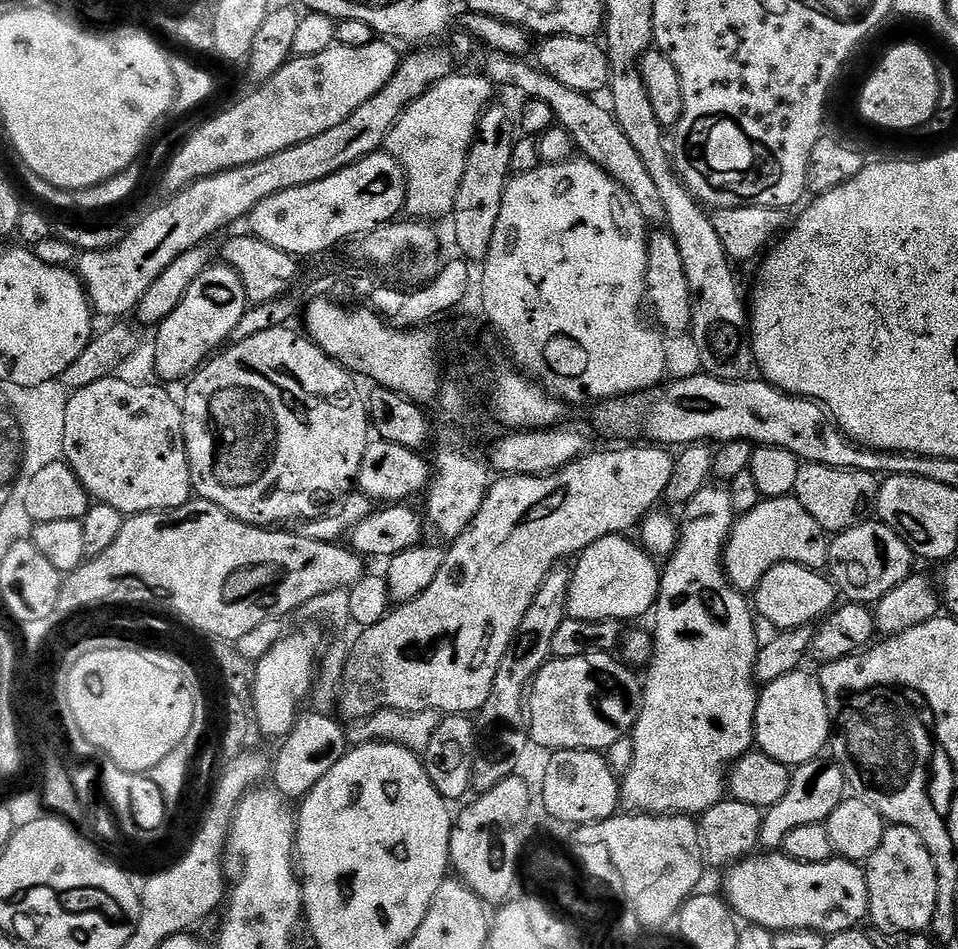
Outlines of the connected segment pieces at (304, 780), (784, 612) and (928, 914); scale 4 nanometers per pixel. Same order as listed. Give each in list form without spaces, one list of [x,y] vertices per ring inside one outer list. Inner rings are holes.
[[[307,712],[296,717],[295,726],[283,737],[281,744],[284,745],[276,752],[276,761],[273,759],[270,764],[271,783],[290,802],[303,801],[350,748],[345,725],[340,725],[341,721],[335,715]]]
[[[779,564],[762,577],[754,599],[754,612],[761,621],[773,624],[773,629],[787,630],[815,625],[837,607],[838,593],[831,579],[817,569],[807,568],[805,564]]]
[[[894,824],[883,829],[880,844],[872,851],[872,857],[866,861],[868,877],[868,916],[875,927],[883,932],[927,933],[932,927],[934,906],[938,902],[938,874],[934,874],[934,862],[930,850],[910,830],[910,826]]]

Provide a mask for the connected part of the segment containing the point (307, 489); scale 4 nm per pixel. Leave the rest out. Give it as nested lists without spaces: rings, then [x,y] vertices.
[[[285,326],[263,330],[262,333],[254,334],[253,337],[225,347],[219,354],[213,355],[187,381],[187,384],[189,383],[188,393],[185,394],[184,400],[182,396],[184,441],[195,495],[201,500],[214,502],[219,508],[242,521],[243,524],[284,526],[287,525],[284,524],[287,520],[303,522],[315,520],[316,517],[324,515],[329,506],[353,491],[354,485],[357,483],[356,475],[362,463],[362,456],[366,453],[370,441],[369,405],[366,403],[365,394],[363,396],[359,386],[356,385],[357,377],[348,369],[343,368],[337,360],[330,359],[303,331],[295,332],[292,328],[294,327]]]

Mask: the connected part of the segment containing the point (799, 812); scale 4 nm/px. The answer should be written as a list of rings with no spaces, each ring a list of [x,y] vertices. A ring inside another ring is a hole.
[[[817,758],[805,764],[795,765],[786,794],[763,813],[759,847],[768,854],[783,849],[786,834],[790,834],[790,830],[794,830],[797,826],[824,824],[830,818],[830,814],[834,814],[834,810],[845,796],[844,775],[831,759]]]

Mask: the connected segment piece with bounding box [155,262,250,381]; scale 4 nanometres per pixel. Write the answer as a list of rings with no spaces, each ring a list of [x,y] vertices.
[[[223,262],[213,263],[194,278],[194,286],[178,302],[178,310],[155,329],[157,374],[164,380],[191,377],[213,353],[231,341],[232,332],[249,307],[248,291],[240,275]]]

